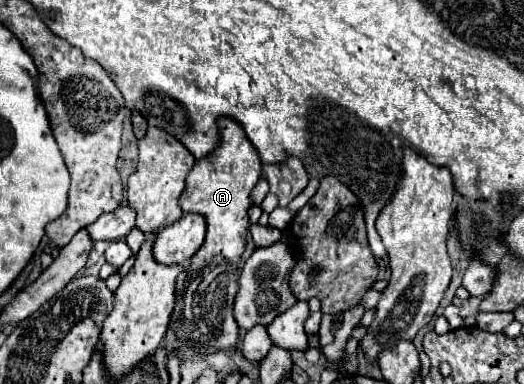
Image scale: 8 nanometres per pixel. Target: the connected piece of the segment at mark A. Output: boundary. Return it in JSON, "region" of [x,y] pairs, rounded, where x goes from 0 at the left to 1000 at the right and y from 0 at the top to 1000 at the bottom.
{"region":[[[435,305],[420,310],[420,388],[393,414],[374,419],[359,456],[359,487],[344,518],[351,555],[378,549],[393,560],[393,628],[366,669],[363,690],[340,721],[336,799],[321,846],[313,893],[321,919],[340,914],[344,935],[366,930],[385,904],[447,909],[454,888],[454,846],[447,836],[447,768],[454,758],[454,680],[466,654],[469,591],[477,586],[473,544],[481,539],[477,497],[500,461],[489,383],[466,357],[466,336]]]}

